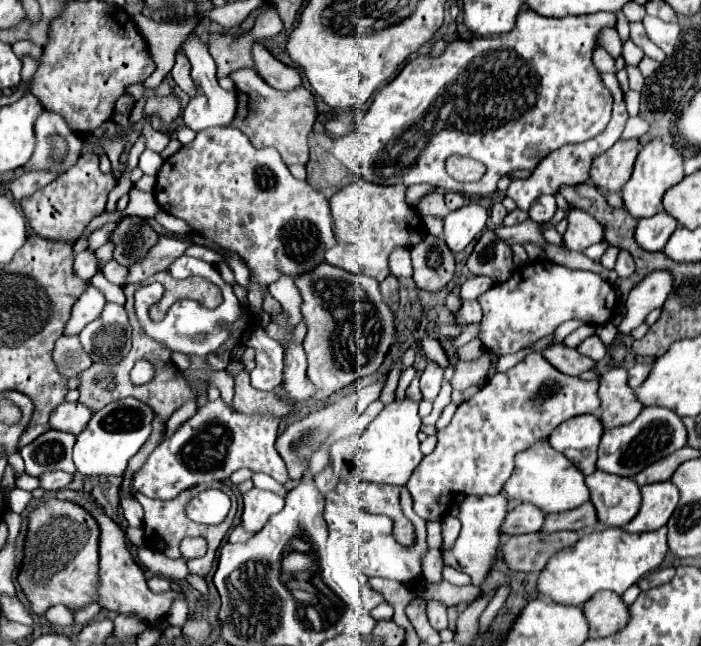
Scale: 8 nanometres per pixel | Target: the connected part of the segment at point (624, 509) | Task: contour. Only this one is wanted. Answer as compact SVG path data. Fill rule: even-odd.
M596 470L592 476L586 476L586 484L598 520L606 526L624 526L638 514L642 496L636 480Z

